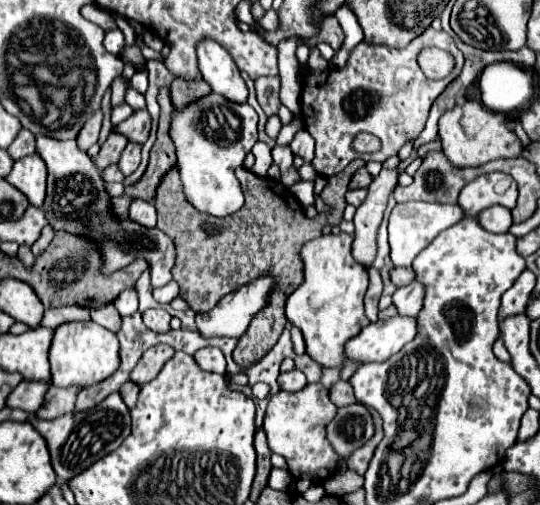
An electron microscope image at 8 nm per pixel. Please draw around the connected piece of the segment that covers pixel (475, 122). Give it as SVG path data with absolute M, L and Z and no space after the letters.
M474 100L448 110L440 118L440 140L446 158L458 168L482 166L498 158L520 158L524 150L520 138L506 126L506 116L500 116L498 112L488 112L484 104Z

